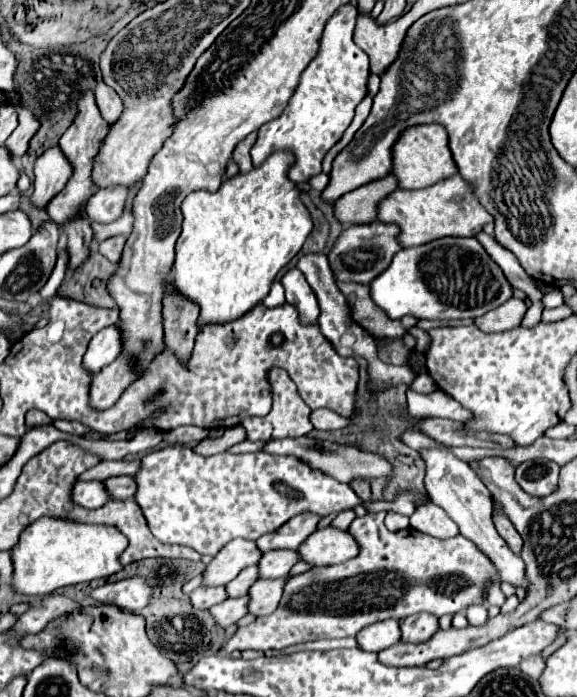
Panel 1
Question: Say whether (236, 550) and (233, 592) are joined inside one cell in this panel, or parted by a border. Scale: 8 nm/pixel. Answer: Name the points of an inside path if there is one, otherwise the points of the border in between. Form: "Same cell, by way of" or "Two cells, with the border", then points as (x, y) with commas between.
Two cells, with the border (224, 586), (225, 583), (228, 583), (230, 582), (230, 580), (233, 580), (242, 570), (244, 570), (244, 568), (249, 568), (250, 566), (257, 565)

